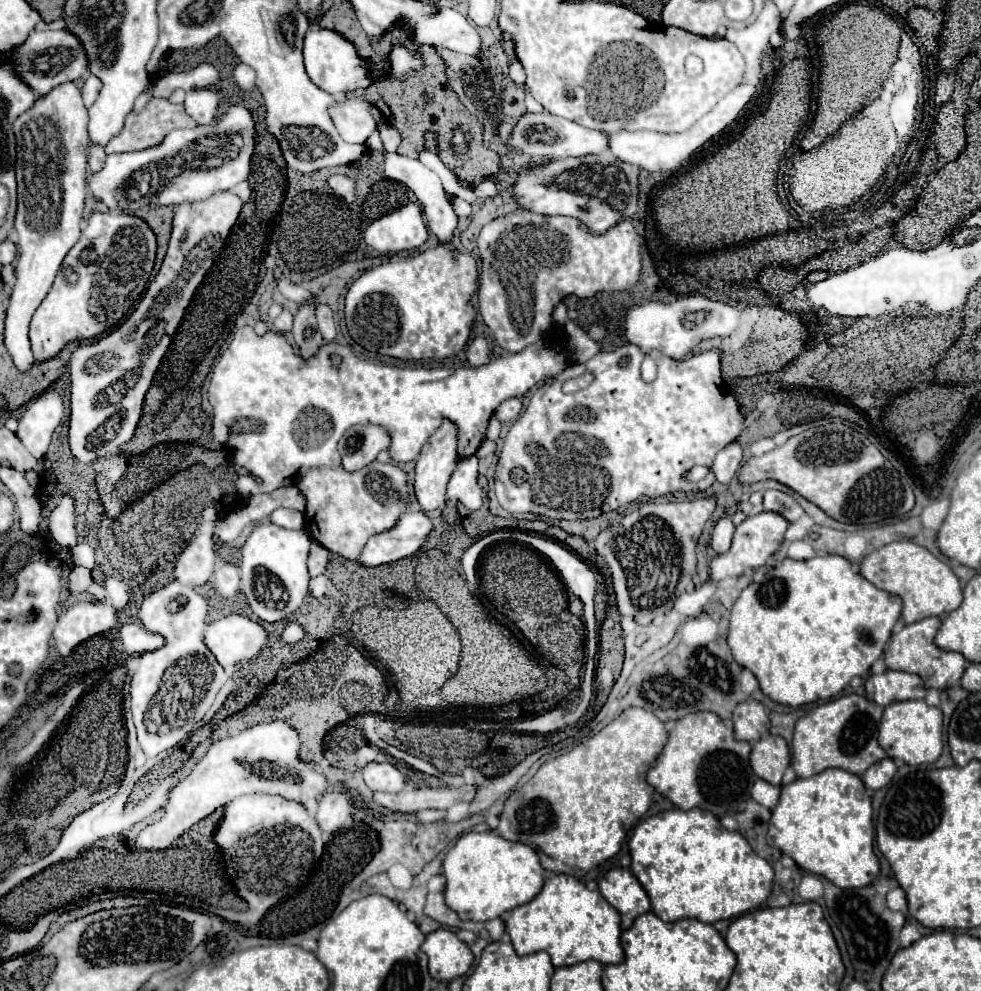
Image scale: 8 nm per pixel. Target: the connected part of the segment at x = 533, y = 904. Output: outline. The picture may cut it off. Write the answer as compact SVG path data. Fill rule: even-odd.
M554 875L544 881L542 891L530 901L510 911L506 933L518 955L546 951L554 967L576 965L580 961L600 961L602 965L622 963L620 947L620 915L598 893L570 875Z

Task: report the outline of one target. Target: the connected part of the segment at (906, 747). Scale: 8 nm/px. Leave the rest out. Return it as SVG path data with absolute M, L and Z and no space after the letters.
M898 701L884 709L878 743L890 759L900 759L908 765L934 763L942 753L942 711L918 701Z

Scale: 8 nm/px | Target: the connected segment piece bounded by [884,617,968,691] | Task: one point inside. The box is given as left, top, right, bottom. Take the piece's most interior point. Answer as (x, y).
(912, 650)

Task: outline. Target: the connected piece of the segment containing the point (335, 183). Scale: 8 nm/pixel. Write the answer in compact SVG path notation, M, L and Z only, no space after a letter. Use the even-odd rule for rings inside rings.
M332 175L328 179L330 189L334 191L334 195L338 199L342 199L346 205L352 205L358 197L356 197L356 179L348 177L348 175Z

